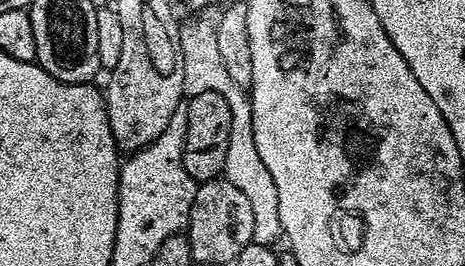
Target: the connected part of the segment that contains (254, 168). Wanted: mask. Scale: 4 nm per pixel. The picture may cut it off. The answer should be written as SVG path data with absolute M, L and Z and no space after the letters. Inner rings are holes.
M193 18L181 26L181 51L183 52L183 88L186 99L199 96L199 92L219 92L227 104L231 104L231 140L227 144L227 160L223 171L224 178L251 204L251 217L255 219L253 241L261 246L276 247L282 241L281 221L279 220L279 191L275 188L275 180L271 180L271 172L267 172L267 164L263 164L259 156L259 148L255 148L255 132L253 131L253 113L248 93L231 80L227 67L223 65L223 56L219 52L217 23L213 18Z

